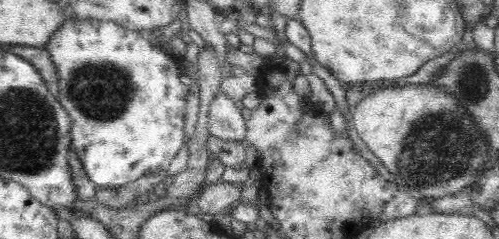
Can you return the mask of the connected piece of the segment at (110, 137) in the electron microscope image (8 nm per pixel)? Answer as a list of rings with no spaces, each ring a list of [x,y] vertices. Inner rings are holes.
[[[69,17],[65,19],[65,25],[61,25],[51,37],[49,41],[40,46],[49,50],[51,60],[57,64],[57,72],[59,72],[59,80],[55,83],[59,84],[59,95],[57,100],[61,106],[65,108],[65,112],[71,118],[71,148],[75,150],[77,158],[83,164],[85,174],[89,176],[89,180],[95,184],[98,189],[111,188],[113,190],[123,187],[129,181],[135,181],[147,173],[161,173],[161,171],[169,168],[171,160],[177,155],[177,152],[187,142],[183,127],[185,127],[185,105],[187,105],[187,93],[189,89],[181,83],[183,65],[177,57],[172,53],[165,53],[159,45],[154,45],[145,40],[138,31],[134,29],[125,29],[114,21],[99,21],[98,19],[73,19]]]

